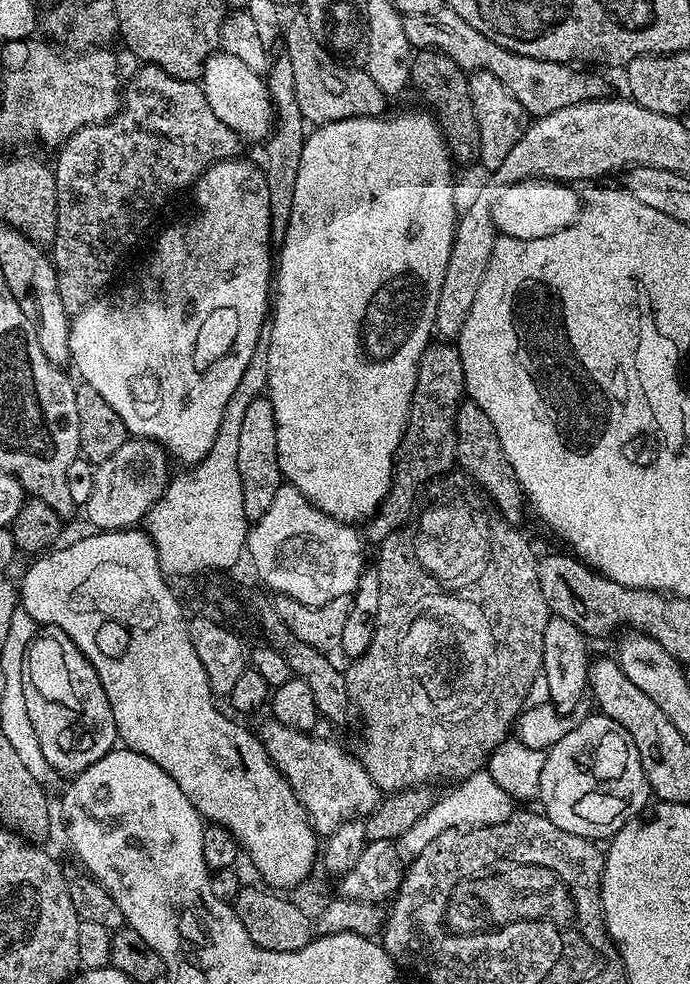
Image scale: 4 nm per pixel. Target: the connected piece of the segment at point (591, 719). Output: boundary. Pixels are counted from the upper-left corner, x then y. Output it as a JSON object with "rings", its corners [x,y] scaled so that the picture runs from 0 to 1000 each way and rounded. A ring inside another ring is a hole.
{"rings":[[[868,726],[849,729],[842,736],[830,735],[829,741],[801,760],[793,761],[780,813],[781,816],[788,816],[787,828],[803,835],[803,839],[826,848],[838,848],[865,856],[891,850],[896,843],[901,843],[901,839],[907,839],[907,835],[913,835],[913,831],[926,829],[942,817],[936,787],[930,783],[930,774],[913,746],[907,746],[896,734]]]}

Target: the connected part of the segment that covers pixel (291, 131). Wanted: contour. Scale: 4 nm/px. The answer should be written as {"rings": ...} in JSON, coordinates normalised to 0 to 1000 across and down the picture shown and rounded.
{"rings":[[[416,55],[390,64],[386,74],[388,95],[397,111],[397,125],[387,142],[381,143],[383,163],[380,170],[386,189],[391,193],[391,226],[396,249],[410,248],[414,234],[420,230],[420,217],[426,209],[426,185],[432,185],[432,168],[438,165],[438,148],[443,141],[443,123],[438,112],[432,112],[432,100],[426,96],[426,70],[420,68]]]}

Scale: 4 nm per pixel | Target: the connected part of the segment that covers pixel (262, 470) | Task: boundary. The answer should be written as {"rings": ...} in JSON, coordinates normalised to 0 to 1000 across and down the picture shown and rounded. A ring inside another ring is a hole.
{"rings":[[[387,401],[368,404],[351,424],[351,438],[345,448],[345,482],[351,486],[351,514],[354,524],[370,530],[391,518],[397,502],[403,502],[409,485],[403,474],[403,445],[397,433],[397,413]]]}

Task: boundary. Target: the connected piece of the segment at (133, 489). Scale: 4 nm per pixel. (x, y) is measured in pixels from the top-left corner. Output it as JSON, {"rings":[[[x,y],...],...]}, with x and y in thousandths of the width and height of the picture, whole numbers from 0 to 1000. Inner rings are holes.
{"rings":[[[186,445],[154,470],[138,473],[136,499],[119,514],[120,523],[141,539],[167,541],[170,537],[201,534],[246,491],[245,464],[230,450],[213,445]]]}

